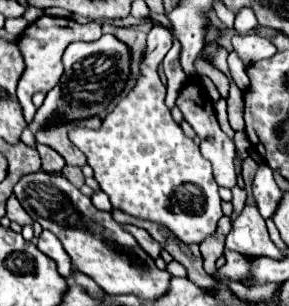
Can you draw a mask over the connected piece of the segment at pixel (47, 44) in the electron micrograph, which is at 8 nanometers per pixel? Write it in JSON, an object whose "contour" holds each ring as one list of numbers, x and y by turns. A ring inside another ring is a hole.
{"contour":[[42,16,40,20,32,22,18,38,18,46,20,46,20,52,24,56,24,62,26,62,26,70,24,70,24,76,20,78,18,82,18,102,20,102,20,108,22,108,22,114,24,114,24,120,26,124,30,124,34,120,34,114,36,114,36,106,32,104,32,94,36,92,50,92,60,76,62,76,62,54,64,50,68,48,68,44,72,44,74,40,84,40,84,42,92,42,92,40,98,40,102,36,102,30,98,24,78,24,76,20,72,18,52,18,52,16]]}

